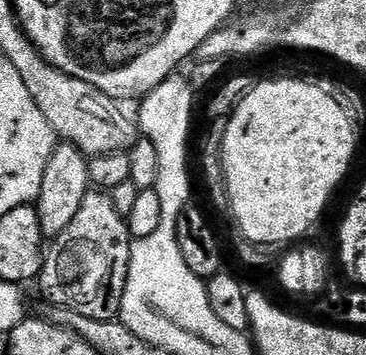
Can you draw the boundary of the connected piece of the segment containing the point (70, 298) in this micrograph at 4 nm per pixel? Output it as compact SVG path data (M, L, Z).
M103 189L87 191L77 217L46 248L37 280L40 293L53 307L64 307L97 321L116 318L127 284L132 242L128 220L117 213L110 194Z

